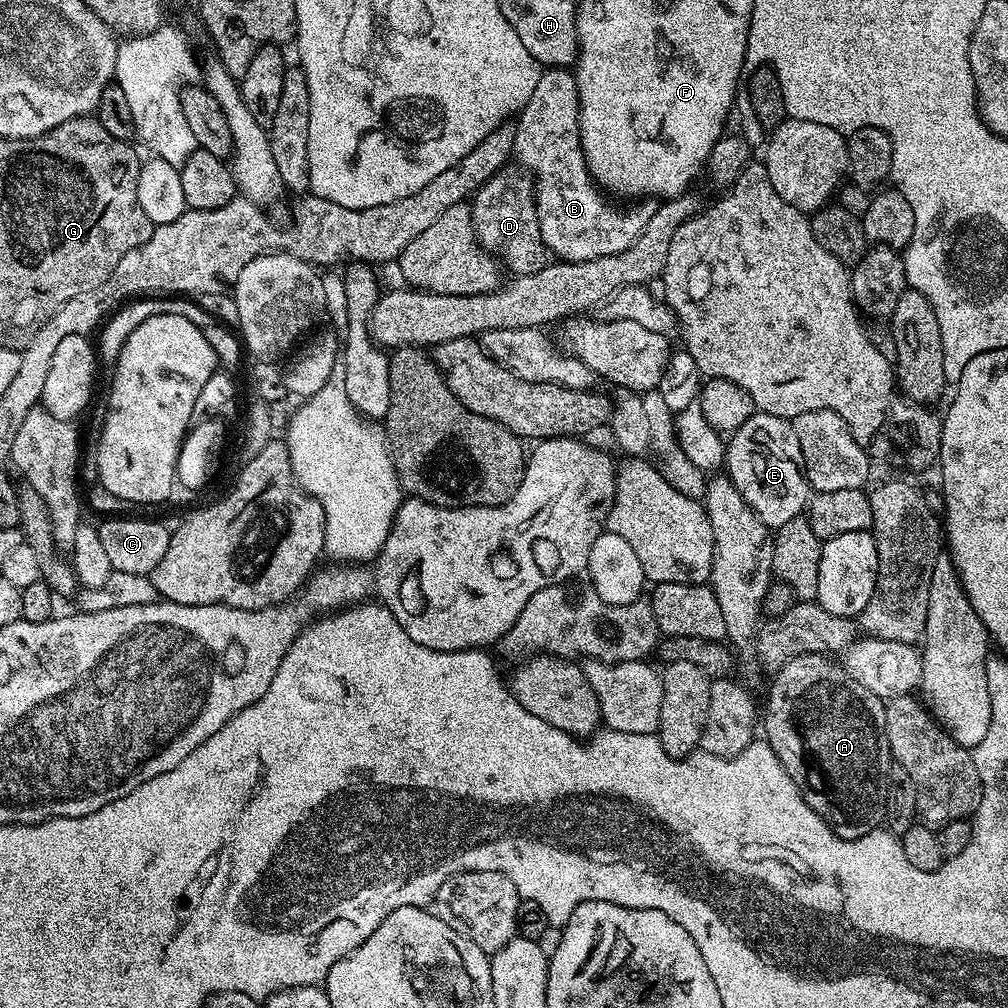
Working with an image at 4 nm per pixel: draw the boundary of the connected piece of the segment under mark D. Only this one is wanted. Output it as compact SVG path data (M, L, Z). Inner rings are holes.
M516 166L505 167L476 191L475 196L471 197L470 207L476 241L483 251L499 258L503 267L512 271L513 277L538 274L538 270L549 263L550 253L544 246L536 209L536 189L531 175Z

